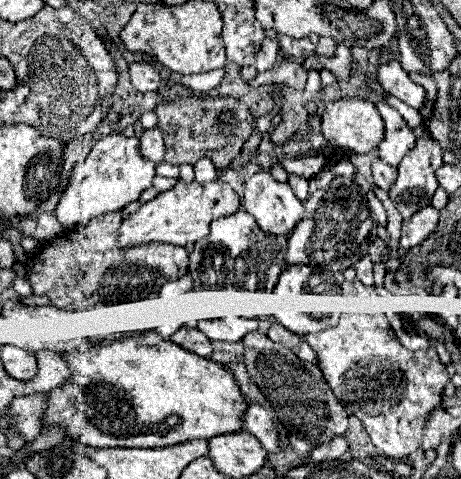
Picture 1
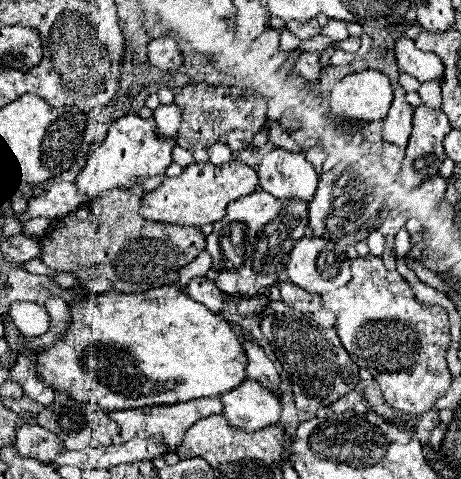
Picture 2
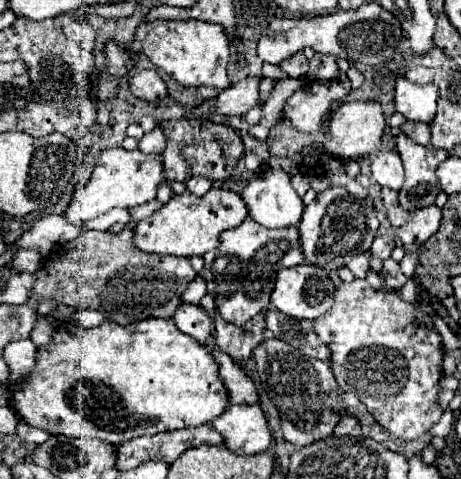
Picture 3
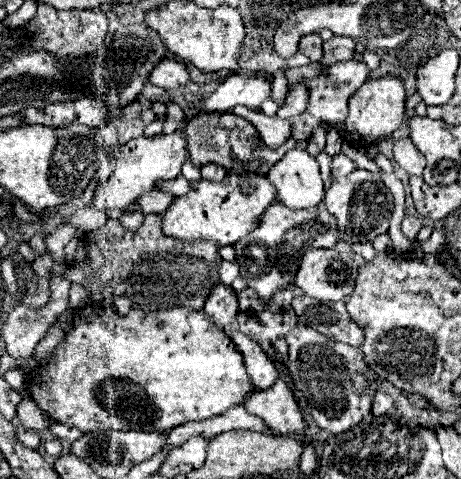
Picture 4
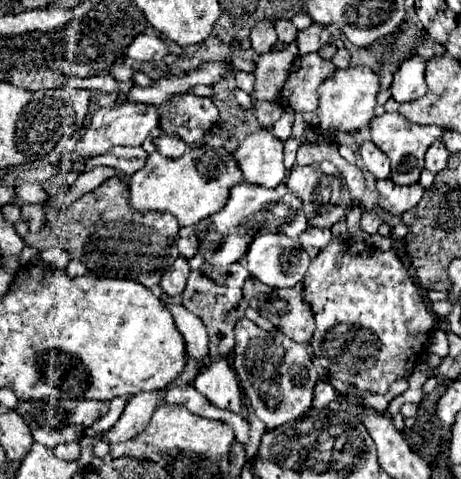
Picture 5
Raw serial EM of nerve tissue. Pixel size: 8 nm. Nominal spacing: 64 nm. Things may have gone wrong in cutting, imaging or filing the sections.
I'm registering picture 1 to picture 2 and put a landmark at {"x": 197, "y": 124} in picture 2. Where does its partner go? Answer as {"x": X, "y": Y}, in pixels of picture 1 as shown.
{"x": 181, "y": 140}

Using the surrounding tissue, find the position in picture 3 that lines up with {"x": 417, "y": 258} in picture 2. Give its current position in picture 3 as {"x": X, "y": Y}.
{"x": 403, "y": 286}

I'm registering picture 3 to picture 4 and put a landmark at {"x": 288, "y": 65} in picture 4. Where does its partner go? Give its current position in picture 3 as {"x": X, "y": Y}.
{"x": 270, "y": 79}

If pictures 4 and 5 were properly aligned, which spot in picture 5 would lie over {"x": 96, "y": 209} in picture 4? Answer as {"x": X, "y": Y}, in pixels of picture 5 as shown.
{"x": 56, "y": 175}

